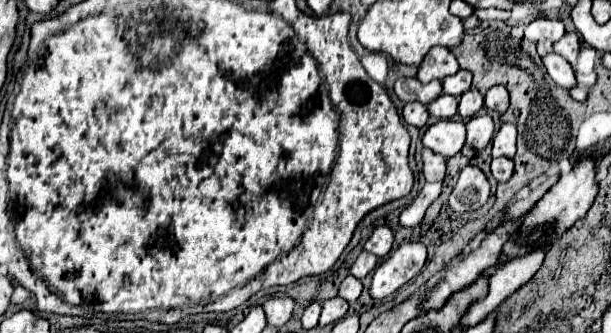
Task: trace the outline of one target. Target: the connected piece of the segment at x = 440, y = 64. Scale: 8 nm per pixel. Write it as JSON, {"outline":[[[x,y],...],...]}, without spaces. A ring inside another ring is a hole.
{"outline":[[[437,45],[425,55],[421,65],[417,67],[417,79],[421,83],[429,83],[433,79],[441,81],[441,79],[445,79],[457,71],[459,71],[459,65],[457,65],[455,55],[449,49]]]}

